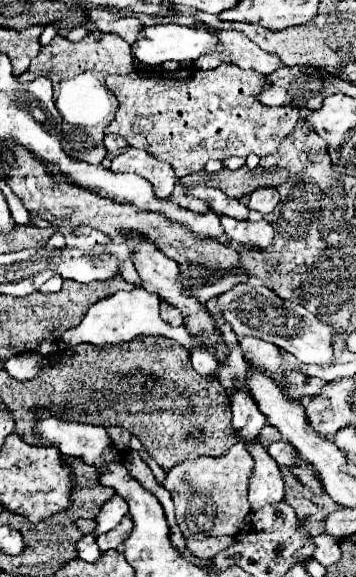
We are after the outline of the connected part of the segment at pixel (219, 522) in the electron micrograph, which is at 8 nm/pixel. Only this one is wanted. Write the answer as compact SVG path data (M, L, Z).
M243 442L231 446L223 456L199 456L185 460L167 470L163 486L171 492L175 502L177 526L187 540L201 540L207 536L237 536L245 514L249 514L247 488L253 474L255 460Z

